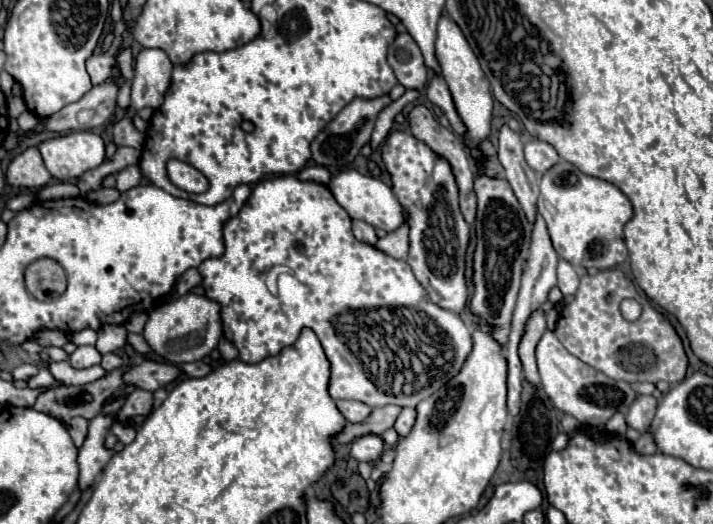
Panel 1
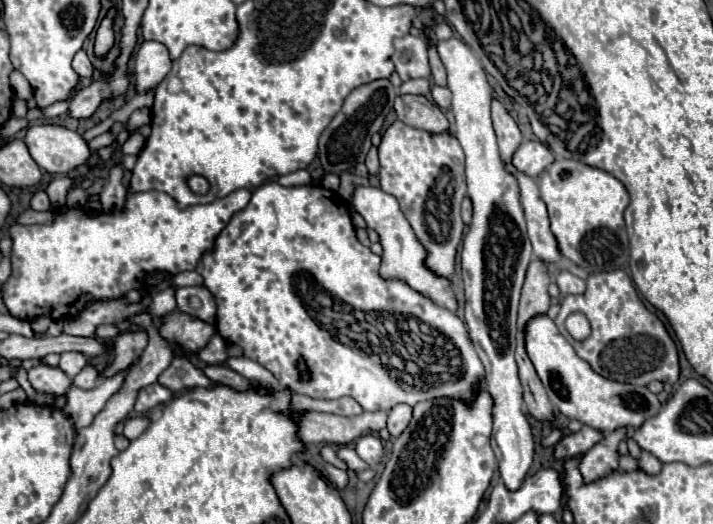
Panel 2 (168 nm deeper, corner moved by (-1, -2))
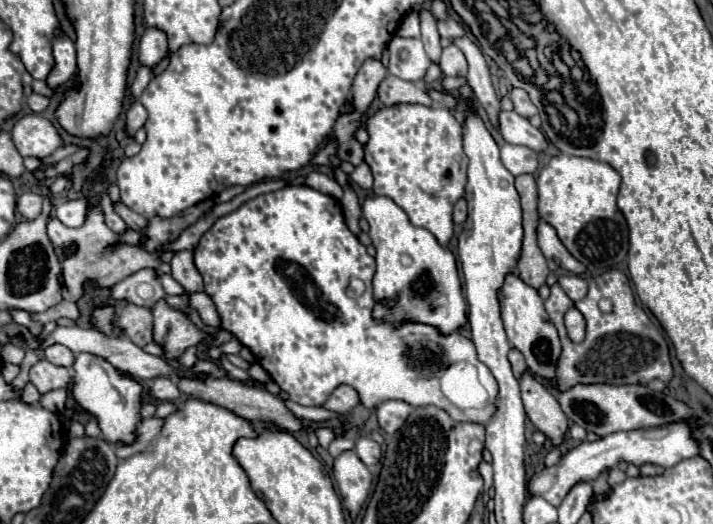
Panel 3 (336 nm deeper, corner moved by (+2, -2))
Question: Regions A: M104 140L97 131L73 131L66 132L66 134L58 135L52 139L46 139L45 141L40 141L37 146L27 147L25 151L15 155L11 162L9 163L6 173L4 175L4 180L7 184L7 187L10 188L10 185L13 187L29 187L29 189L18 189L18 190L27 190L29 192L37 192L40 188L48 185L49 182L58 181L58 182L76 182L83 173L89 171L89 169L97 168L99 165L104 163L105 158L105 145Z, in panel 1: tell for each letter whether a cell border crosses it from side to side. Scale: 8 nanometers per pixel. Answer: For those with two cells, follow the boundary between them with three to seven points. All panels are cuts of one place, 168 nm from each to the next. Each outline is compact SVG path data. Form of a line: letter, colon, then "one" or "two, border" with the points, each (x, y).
A: two, border (37, 146), (36, 149), (40, 153), (42, 162), (53, 180)

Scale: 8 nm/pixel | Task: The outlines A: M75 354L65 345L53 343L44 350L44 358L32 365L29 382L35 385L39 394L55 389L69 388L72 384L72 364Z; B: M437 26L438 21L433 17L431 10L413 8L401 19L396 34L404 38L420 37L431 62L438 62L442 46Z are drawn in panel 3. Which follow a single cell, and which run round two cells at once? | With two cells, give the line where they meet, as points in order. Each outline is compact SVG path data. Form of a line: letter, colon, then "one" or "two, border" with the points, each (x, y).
A: two, border (44, 358), (54, 364), (67, 366), (70, 369)
B: two, border (418, 9), (419, 23), (419, 36)

